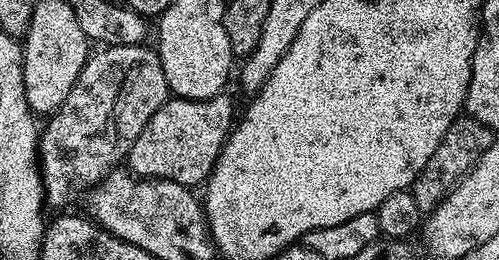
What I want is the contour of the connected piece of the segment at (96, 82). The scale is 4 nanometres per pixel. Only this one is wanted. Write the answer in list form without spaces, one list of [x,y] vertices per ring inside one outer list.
[[[106,45],[87,58],[86,64],[80,69],[80,77],[76,85],[68,93],[61,107],[54,112],[47,127],[40,131],[40,170],[42,186],[46,188],[45,202],[58,209],[66,209],[78,194],[89,192],[98,186],[111,171],[119,165],[114,162],[114,135],[110,135],[110,127],[106,127],[106,119],[110,119],[110,107],[114,107],[114,95],[118,95],[118,83],[122,83],[122,75],[134,67],[141,59],[140,45]]]

